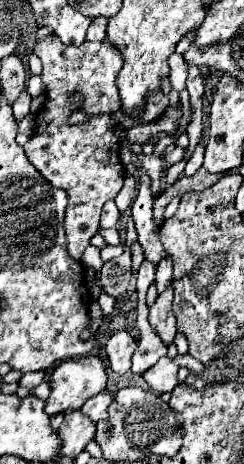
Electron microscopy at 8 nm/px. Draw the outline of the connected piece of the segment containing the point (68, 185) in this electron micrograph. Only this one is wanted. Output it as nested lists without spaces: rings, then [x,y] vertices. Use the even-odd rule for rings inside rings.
[[[53,34],[41,38],[35,44],[33,54],[43,62],[41,80],[47,102],[45,108],[37,112],[33,136],[23,148],[43,178],[67,192],[67,250],[73,260],[81,260],[91,236],[99,232],[103,204],[119,194],[125,180],[125,168],[119,158],[119,136],[115,134],[119,122],[113,118],[113,112],[121,110],[115,76],[121,70],[123,60],[121,52],[117,52],[117,48],[113,48],[107,40],[85,40],[81,46],[67,46]],[[71,94],[83,96],[81,106],[69,104]],[[77,110],[87,114],[87,122],[69,124],[69,116]]]

